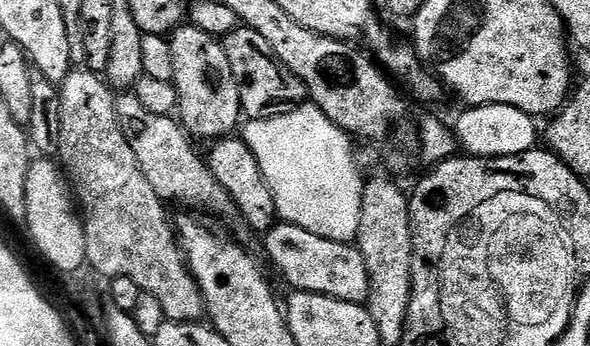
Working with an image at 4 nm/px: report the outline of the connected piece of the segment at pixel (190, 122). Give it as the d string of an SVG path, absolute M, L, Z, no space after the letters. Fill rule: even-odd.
M184 23L172 31L169 38L171 49L172 82L178 93L178 115L185 130L194 137L198 136L209 141L225 138L231 131L240 116L240 89L232 77L232 69L223 44L211 33L191 23Z

